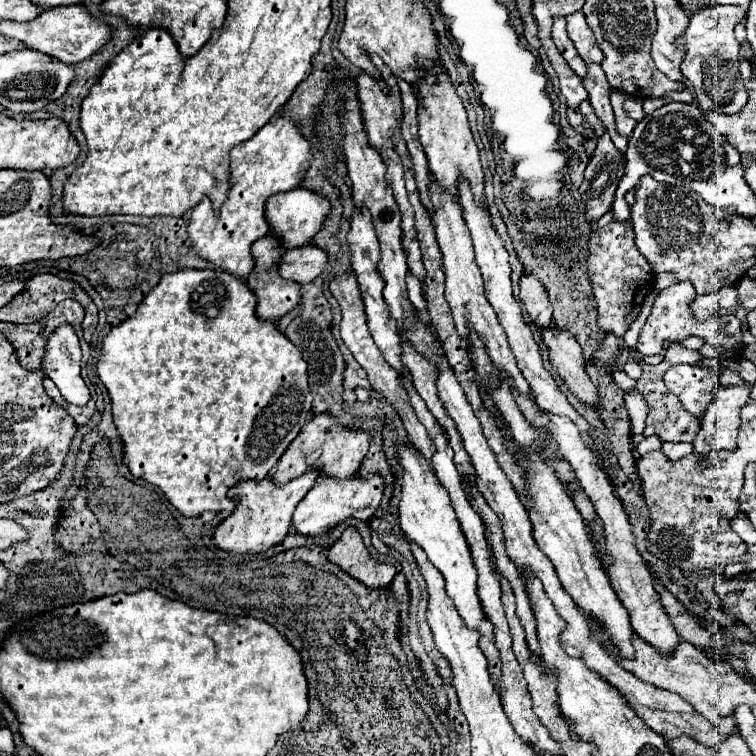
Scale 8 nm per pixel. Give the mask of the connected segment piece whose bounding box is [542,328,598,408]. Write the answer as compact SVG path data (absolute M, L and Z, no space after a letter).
M542 328L542 340L548 346L550 362L566 382L566 386L574 392L580 402L590 406L598 406L598 394L588 374L584 372L582 350L576 338L560 328Z

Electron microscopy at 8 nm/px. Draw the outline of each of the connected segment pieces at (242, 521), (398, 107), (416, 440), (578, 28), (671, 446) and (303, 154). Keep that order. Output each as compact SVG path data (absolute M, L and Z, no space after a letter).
M306 472L300 478L290 480L290 484L284 484L278 488L270 478L260 480L258 484L254 482L242 482L232 488L232 494L236 498L236 508L234 512L220 522L220 526L214 530L214 544L232 554L260 554L266 552L268 548L280 544L290 528L290 520L294 514L294 508L298 502L306 496L308 488L316 482L318 472Z
M368 54L368 58L374 62L374 66L378 68L384 84L388 86L390 94L378 84L378 80L374 76L370 76L368 72L360 72L356 76L356 86L358 86L358 102L360 102L360 110L362 110L362 122L364 122L364 130L368 134L368 144L372 148L378 148L378 154L382 156L382 162L386 164L386 182L392 186L394 190L394 198L400 206L400 212L402 212L402 234L404 234L404 244L408 248L408 266L410 270L416 274L416 276L424 276L424 266L422 266L422 256L420 256L420 246L418 246L418 240L416 240L416 232L414 232L414 210L408 202L408 194L406 194L406 188L404 188L404 172L402 172L402 162L400 162L400 156L394 152L394 144L390 140L390 132L394 130L396 124L402 122L402 98L400 98L400 88L396 84L396 76L392 76L392 72L386 68L386 64L374 56L374 54Z
M344 272L344 274L338 274L330 280L330 292L332 296L338 300L340 308L342 308L342 322L340 322L340 334L342 334L342 340L344 344L348 346L348 350L354 354L356 362L364 368L368 380L370 380L370 386L380 392L388 404L398 412L406 432L408 432L408 438L410 442L414 444L414 448L420 452L420 454L426 454L426 460L430 460L430 456L434 454L434 446L430 444L428 440L428 434L426 434L426 428L422 426L422 422L416 420L414 416L414 410L410 408L410 398L408 398L408 392L402 388L402 380L398 380L398 372L394 372L390 368L390 364L386 364L386 360L382 358L382 352L378 352L378 346L374 344L368 328L366 328L366 318L362 314L362 296L358 292L358 284L356 284L356 276L354 272Z
M582 12L566 16L566 22L568 22L568 36L574 42L578 54L582 56L582 60L584 62L598 62L598 64L602 64L604 54L600 52L600 48L598 48L598 44L594 40L594 34L590 32Z
M664 442L664 444L662 444L662 452L664 452L670 460L678 460L678 458L682 458L682 456L686 456L686 454L692 452L692 443Z
M278 116L276 120L272 120L270 124L266 124L254 138L250 138L248 142L238 144L232 152L230 152L230 190L228 190L228 198L222 204L220 213L214 212L211 202L208 198L203 198L197 206L194 207L189 217L187 226L188 238L192 242L192 248L196 250L196 254L204 260L208 260L210 264L214 264L214 268L230 272L238 278L246 278L252 272L254 266L254 258L250 256L250 246L268 234L268 222L264 218L264 204L272 194L278 192L288 192L292 188L296 188L300 184L300 180L304 178L302 174L306 172L308 164L310 164L310 144L308 140L300 134L300 130L292 124L292 120Z

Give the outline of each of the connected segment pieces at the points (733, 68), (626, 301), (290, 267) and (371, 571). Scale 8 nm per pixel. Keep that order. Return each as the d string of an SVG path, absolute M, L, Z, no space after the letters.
M708 6L690 16L690 26L678 44L686 46L682 74L692 84L696 102L702 110L736 114L748 102L748 88L742 82L738 60L740 44L734 38L734 26L742 22L746 10L738 6Z
M630 220L610 222L602 228L594 228L588 236L588 278L592 294L598 304L598 326L614 336L624 336L630 324L638 318L644 298L654 290L656 274L648 260L638 252L634 244L634 232Z
M312 244L286 250L278 260L278 272L286 280L294 280L298 284L312 282L328 264L328 254Z
M348 528L346 532L342 532L340 540L326 554L332 564L340 566L344 572L354 576L370 590L386 588L396 574L392 566L378 564L376 560L370 558L362 542L362 536L354 528Z

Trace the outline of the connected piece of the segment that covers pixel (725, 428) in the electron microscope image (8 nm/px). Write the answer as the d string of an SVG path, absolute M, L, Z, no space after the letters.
M718 386L714 390L714 404L704 414L702 428L694 440L694 452L700 456L708 456L712 450L734 450L736 438L740 430L740 410L750 400L750 386Z

